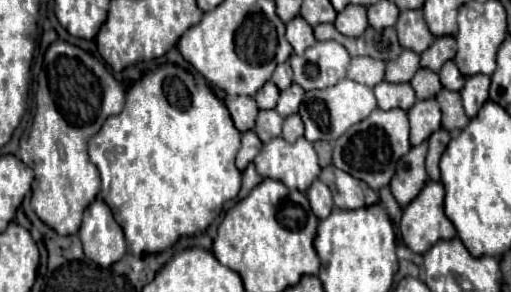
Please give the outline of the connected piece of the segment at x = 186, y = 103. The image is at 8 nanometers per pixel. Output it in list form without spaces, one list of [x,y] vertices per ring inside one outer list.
[[[162,65],[158,67],[154,73],[144,75],[138,83],[134,83],[132,87],[128,87],[126,91],[126,103],[120,115],[112,115],[104,121],[102,129],[90,139],[88,143],[88,155],[90,161],[98,167],[100,175],[102,175],[102,191],[99,192],[98,197],[112,209],[114,219],[118,221],[118,225],[124,231],[126,243],[130,253],[134,255],[142,255],[142,253],[160,253],[168,247],[172,247],[180,237],[192,237],[200,231],[206,231],[208,225],[220,215],[222,205],[230,199],[234,199],[238,195],[241,188],[241,171],[236,169],[234,159],[236,159],[236,151],[240,149],[240,131],[234,127],[232,117],[226,109],[226,105],[210,91],[210,87],[202,81],[196,81],[196,77],[192,73],[188,73],[186,69],[178,67],[178,65]]]

